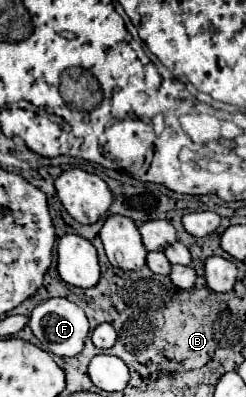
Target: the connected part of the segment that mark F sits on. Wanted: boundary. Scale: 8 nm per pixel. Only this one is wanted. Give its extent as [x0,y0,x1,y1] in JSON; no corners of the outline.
[29,297,89,357]

